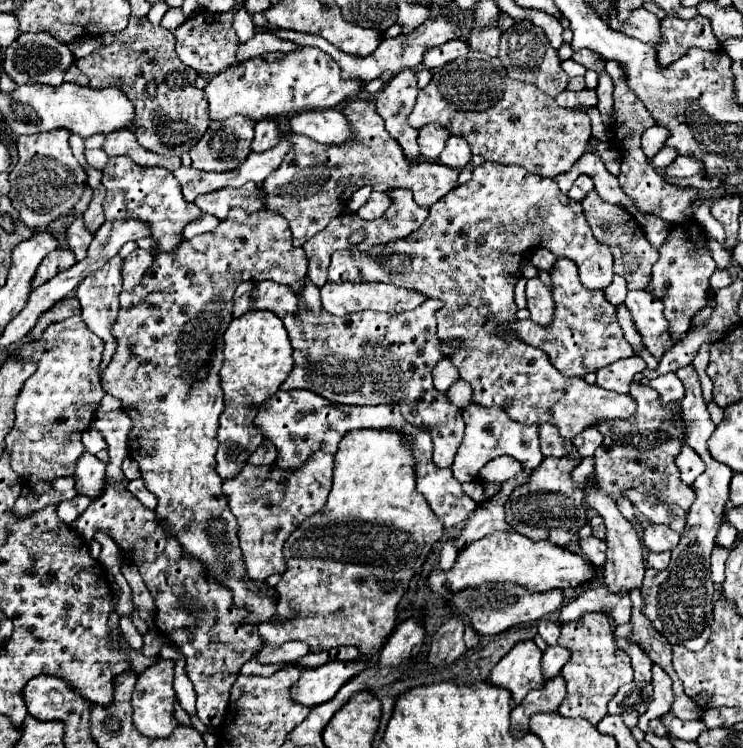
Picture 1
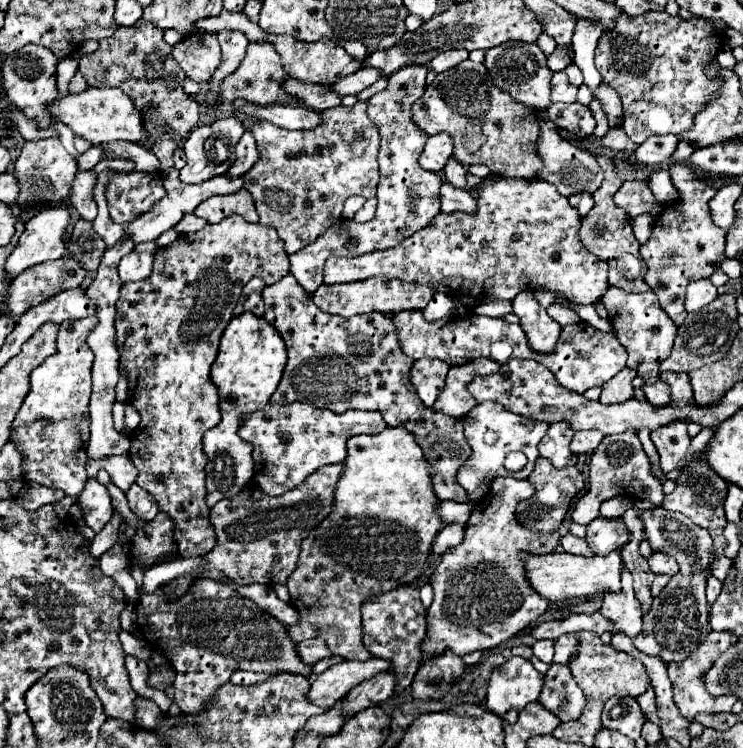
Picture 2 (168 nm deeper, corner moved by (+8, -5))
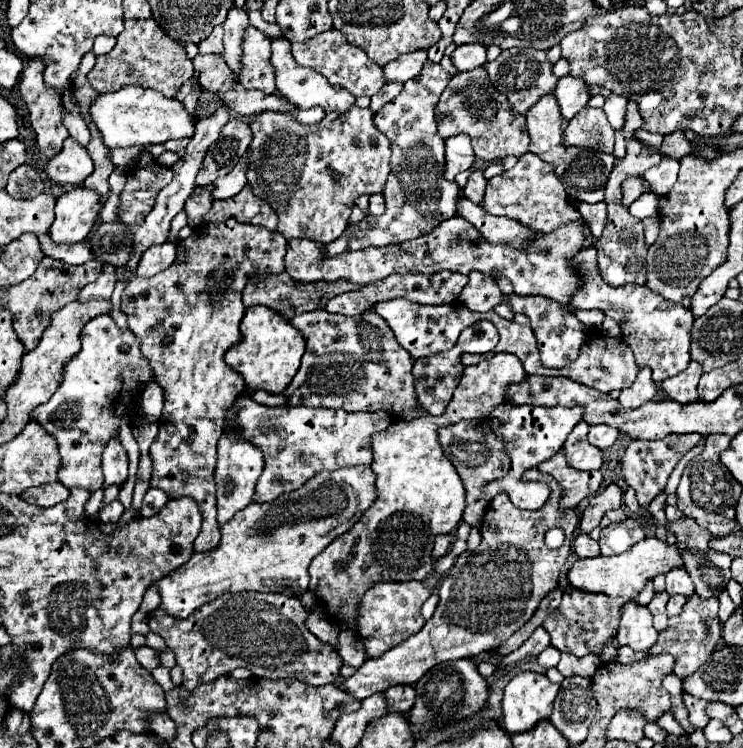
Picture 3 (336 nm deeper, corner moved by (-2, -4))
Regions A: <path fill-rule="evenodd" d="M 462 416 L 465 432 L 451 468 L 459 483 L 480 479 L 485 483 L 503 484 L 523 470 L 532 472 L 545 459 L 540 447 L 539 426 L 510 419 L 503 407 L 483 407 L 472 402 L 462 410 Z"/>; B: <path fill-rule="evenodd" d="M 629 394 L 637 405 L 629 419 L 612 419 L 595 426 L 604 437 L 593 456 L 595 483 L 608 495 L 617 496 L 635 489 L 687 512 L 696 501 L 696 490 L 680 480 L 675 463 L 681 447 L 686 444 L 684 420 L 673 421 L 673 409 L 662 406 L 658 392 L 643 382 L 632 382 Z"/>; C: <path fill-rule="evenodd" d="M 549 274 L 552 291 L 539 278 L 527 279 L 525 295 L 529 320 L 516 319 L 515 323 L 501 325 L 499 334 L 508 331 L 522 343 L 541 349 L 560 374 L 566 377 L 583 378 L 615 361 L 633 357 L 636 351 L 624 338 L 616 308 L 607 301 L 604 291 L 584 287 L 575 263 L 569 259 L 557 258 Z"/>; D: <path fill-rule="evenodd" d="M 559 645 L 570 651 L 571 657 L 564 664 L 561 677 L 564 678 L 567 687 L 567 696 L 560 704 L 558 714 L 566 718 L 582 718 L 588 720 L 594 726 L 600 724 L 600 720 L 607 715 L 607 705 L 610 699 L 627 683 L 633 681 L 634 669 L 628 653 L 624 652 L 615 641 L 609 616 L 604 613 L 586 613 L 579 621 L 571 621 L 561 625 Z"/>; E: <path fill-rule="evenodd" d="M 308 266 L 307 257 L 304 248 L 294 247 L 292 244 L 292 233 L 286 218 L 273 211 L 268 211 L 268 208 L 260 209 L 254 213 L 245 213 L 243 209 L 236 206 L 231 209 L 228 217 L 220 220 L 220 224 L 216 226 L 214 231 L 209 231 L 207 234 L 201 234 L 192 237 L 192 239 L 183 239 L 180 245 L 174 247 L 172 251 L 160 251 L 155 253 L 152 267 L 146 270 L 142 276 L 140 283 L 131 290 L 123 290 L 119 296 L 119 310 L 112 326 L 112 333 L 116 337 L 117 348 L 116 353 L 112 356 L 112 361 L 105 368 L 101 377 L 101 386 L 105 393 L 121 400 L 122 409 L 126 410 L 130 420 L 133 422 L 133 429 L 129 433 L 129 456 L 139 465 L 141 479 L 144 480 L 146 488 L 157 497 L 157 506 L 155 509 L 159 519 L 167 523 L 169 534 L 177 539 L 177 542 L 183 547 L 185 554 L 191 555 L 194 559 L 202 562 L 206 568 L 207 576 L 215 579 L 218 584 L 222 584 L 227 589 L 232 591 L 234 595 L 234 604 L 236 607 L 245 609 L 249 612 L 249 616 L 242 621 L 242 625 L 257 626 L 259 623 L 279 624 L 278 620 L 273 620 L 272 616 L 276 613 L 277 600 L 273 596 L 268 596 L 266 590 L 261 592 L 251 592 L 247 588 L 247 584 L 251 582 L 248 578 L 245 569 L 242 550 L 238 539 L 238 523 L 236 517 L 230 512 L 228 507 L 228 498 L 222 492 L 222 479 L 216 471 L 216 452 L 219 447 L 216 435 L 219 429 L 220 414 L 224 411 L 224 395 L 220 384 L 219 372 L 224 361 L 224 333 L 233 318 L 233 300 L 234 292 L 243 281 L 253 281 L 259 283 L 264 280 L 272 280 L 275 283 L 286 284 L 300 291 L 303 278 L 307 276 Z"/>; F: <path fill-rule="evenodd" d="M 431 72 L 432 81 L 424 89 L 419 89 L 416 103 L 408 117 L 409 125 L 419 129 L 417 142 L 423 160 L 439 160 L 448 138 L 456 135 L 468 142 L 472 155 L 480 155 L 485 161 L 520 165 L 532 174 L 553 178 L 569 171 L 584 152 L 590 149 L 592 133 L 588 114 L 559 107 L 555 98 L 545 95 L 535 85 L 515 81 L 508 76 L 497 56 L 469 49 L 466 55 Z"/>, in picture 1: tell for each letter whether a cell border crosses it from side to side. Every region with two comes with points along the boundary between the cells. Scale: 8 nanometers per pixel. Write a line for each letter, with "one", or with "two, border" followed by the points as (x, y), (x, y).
A: two, border (523, 469), (512, 456), (502, 455), (490, 460), (480, 470), (480, 478)
B: one
C: two, border (551, 291), (555, 304), (551, 322), (547, 326), (542, 326), (529, 320)
D: one
E: one
F: two, border (418, 128), (430, 122), (437, 122), (451, 134)

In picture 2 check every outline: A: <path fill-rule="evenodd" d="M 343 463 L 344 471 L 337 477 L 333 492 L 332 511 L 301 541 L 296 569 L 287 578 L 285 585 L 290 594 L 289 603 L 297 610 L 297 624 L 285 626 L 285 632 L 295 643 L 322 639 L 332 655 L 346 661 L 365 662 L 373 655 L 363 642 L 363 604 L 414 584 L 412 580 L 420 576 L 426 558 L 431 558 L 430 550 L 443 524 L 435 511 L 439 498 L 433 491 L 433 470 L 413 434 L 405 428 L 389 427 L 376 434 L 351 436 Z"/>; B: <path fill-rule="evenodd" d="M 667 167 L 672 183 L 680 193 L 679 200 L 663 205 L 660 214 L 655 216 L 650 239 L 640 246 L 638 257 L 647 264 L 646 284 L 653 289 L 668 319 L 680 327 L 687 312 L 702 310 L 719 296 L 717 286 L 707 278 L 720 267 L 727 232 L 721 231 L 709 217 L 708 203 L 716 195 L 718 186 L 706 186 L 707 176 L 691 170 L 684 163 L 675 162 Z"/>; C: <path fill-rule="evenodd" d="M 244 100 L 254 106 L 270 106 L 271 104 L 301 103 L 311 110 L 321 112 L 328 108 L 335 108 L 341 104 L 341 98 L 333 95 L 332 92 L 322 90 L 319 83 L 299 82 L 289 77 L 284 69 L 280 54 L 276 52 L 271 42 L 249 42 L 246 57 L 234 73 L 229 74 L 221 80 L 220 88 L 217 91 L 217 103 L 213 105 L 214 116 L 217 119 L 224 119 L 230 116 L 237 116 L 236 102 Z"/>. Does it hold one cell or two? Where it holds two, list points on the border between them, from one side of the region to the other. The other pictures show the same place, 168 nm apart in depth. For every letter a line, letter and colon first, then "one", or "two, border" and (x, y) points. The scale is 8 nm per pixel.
A: one
B: two, border (706, 279), (694, 280), (686, 288), (684, 306), (687, 311)
C: two, border (288, 77), (282, 82), (282, 86), (294, 95), (298, 101)

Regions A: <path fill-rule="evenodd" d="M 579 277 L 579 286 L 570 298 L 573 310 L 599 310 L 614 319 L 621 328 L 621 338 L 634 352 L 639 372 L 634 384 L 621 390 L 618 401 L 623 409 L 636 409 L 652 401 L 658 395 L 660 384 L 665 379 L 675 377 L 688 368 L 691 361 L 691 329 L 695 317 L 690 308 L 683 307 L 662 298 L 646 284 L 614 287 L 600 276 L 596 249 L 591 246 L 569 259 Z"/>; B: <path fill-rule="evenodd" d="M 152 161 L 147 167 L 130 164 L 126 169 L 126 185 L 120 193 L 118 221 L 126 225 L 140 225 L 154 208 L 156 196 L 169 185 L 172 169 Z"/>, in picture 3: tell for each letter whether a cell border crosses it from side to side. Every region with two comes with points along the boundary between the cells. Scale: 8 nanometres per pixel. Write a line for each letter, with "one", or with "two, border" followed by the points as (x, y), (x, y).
A: two, border (639, 368), (648, 368), (651, 371), (652, 378), (659, 385)
B: one

